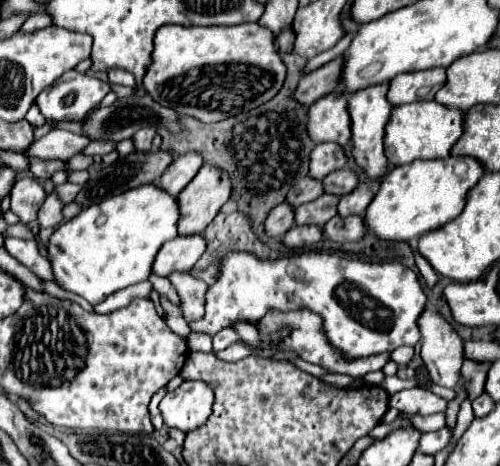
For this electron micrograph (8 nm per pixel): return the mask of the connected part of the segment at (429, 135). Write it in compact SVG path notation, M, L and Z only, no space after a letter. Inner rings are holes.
M411 102L397 106L385 126L385 156L393 166L405 166L415 160L441 160L449 156L451 146L463 134L463 112L445 108L439 102Z

